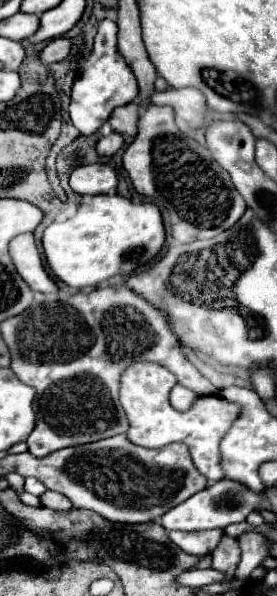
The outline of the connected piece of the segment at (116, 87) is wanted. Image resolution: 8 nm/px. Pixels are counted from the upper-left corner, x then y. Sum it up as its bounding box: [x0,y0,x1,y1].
[68,18,138,136]

